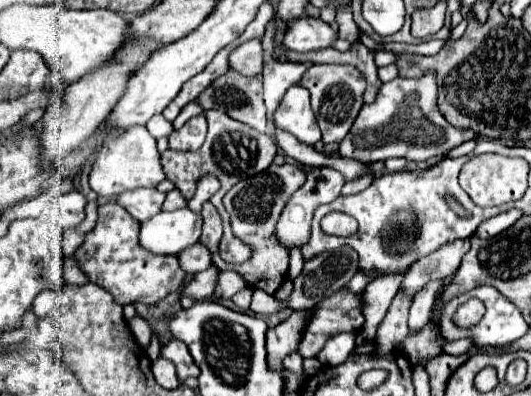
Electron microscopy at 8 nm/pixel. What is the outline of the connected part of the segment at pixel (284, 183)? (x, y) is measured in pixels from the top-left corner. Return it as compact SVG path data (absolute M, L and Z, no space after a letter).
M288 163L280 167L270 165L264 173L258 173L250 179L236 183L224 195L224 205L226 205L226 211L230 213L234 235L252 247L252 257L242 265L226 265L224 261L220 263L220 269L234 269L246 279L246 283L252 289L264 289L270 295L284 283L286 273L288 273L290 251L276 239L274 227L286 201L296 189L304 185L304 181L306 181L306 171L296 165L288 165Z

